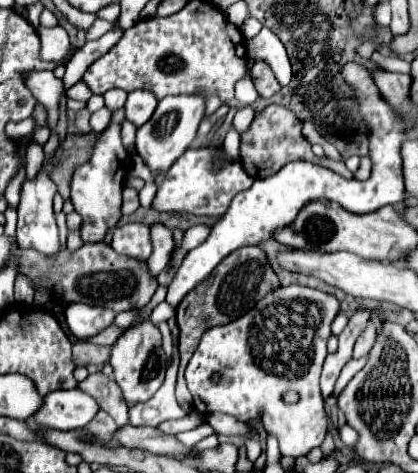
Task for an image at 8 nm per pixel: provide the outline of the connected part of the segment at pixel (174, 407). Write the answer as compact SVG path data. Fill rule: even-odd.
M175 317L169 319L167 323L173 337L173 364L167 368L167 378L165 378L163 386L157 390L157 394L147 402L131 406L131 420L129 422L137 424L137 426L157 426L165 420L185 416L185 412L181 410L181 406L175 400L175 386L179 368L179 328Z

